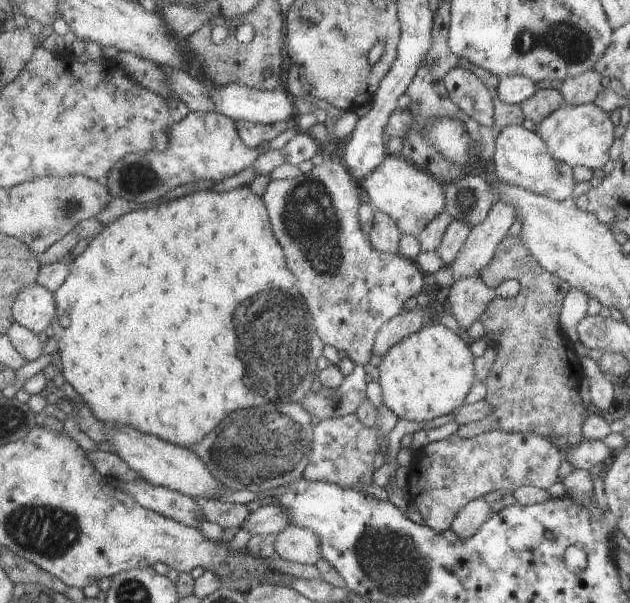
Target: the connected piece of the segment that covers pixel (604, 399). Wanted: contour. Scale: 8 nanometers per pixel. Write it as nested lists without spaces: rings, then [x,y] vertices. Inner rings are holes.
[[[579,356],[579,363],[588,377],[591,402],[600,414],[611,411],[614,406],[614,387],[601,368],[588,356]]]

